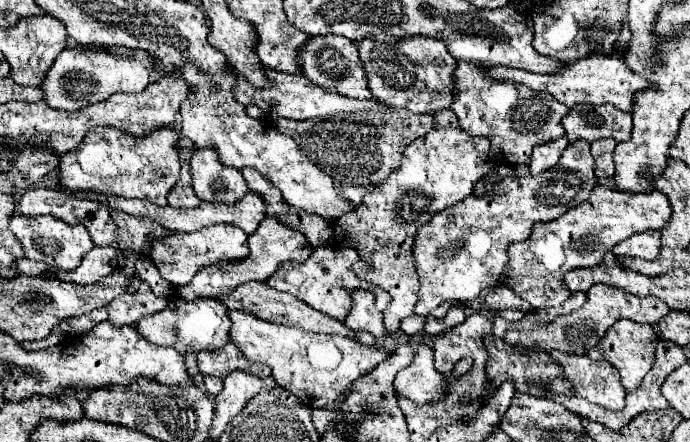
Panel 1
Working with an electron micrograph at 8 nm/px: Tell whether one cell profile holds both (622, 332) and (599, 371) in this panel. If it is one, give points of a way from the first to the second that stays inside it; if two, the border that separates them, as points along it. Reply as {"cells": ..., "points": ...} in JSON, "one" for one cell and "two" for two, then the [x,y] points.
{"cells":"two","points":[[586,354],[591,358],[605,360],[612,364],[612,366],[615,366],[619,372],[622,386],[625,387],[627,393]]}

